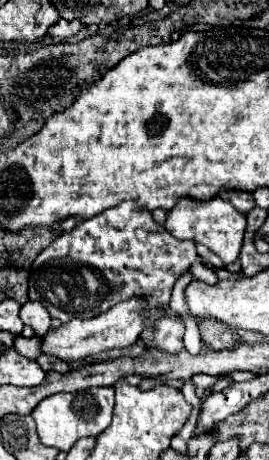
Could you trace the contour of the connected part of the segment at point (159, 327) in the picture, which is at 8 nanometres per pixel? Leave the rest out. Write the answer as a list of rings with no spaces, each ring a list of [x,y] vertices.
[[[166,310],[164,318],[158,318],[150,322],[142,332],[142,342],[146,348],[156,348],[166,354],[176,354],[184,348],[182,344],[184,336],[184,324],[178,316],[174,316],[170,310]]]

